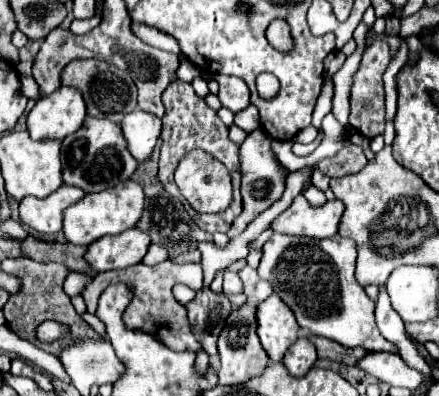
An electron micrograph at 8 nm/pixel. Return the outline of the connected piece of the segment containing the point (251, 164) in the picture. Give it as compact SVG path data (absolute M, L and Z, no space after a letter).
M257 128L255 132L251 132L247 136L247 140L241 144L239 148L239 172L241 172L241 198L243 198L243 210L241 214L237 216L237 220L233 220L227 236L229 238L235 238L239 236L247 224L257 216L261 214L263 210L267 210L273 202L277 202L285 190L285 176L283 174L289 174L289 170L281 170L273 152L271 152L271 138L263 132L263 128Z

